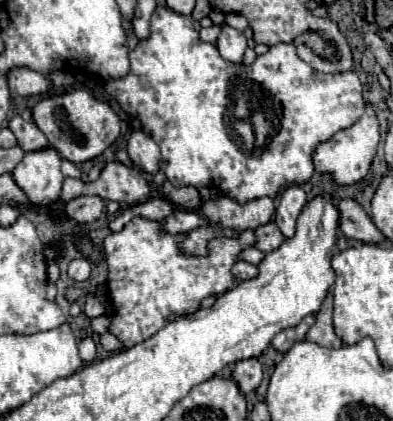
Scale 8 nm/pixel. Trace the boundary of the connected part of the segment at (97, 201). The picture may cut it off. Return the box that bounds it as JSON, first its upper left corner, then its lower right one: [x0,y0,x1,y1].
[66,195,104,223]

